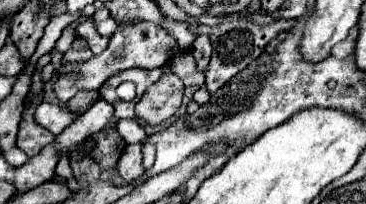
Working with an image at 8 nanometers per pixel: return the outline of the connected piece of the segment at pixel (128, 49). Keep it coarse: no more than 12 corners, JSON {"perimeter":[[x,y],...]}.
{"perimeter":[[152,22],[118,26],[108,48],[64,64],[66,104],[126,68],[160,68],[180,46]]}

